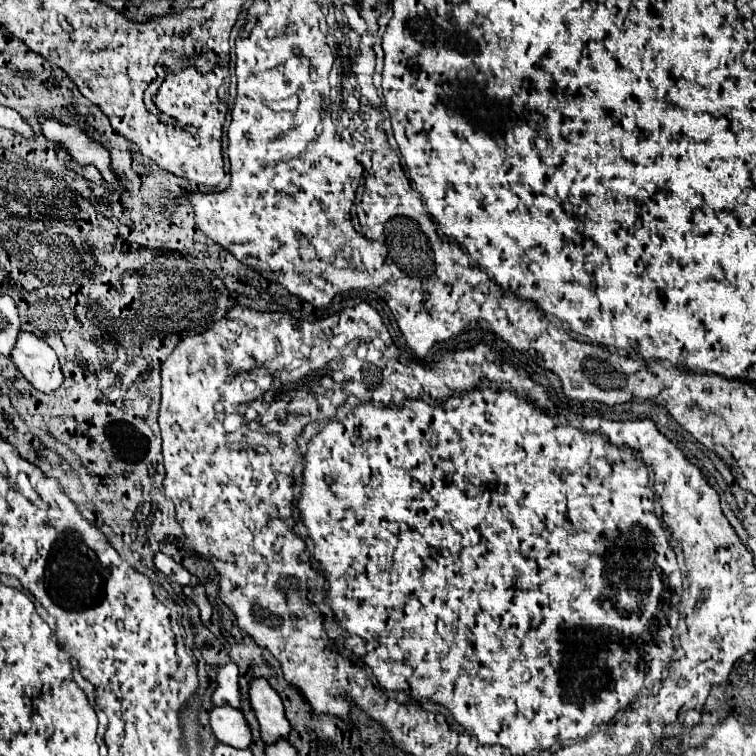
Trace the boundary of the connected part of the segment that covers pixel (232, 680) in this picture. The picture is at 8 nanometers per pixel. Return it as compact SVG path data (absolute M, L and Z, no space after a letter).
M234 662L226 664L216 674L216 690L212 694L212 704L222 706L230 704L238 708L240 704L240 692L238 692L238 666Z

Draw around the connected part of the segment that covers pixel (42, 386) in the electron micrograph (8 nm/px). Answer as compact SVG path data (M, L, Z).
M20 332L10 354L14 366L40 392L54 392L64 382L56 352L38 336Z

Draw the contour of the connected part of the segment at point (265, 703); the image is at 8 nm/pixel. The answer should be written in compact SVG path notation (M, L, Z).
M254 678L248 688L250 708L260 724L260 738L266 744L278 740L278 736L288 736L290 724L286 722L282 700L266 678Z

